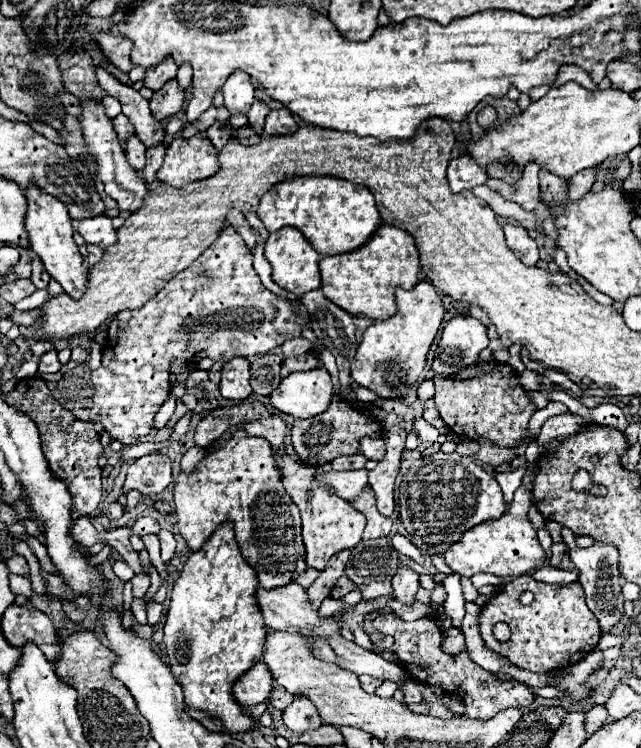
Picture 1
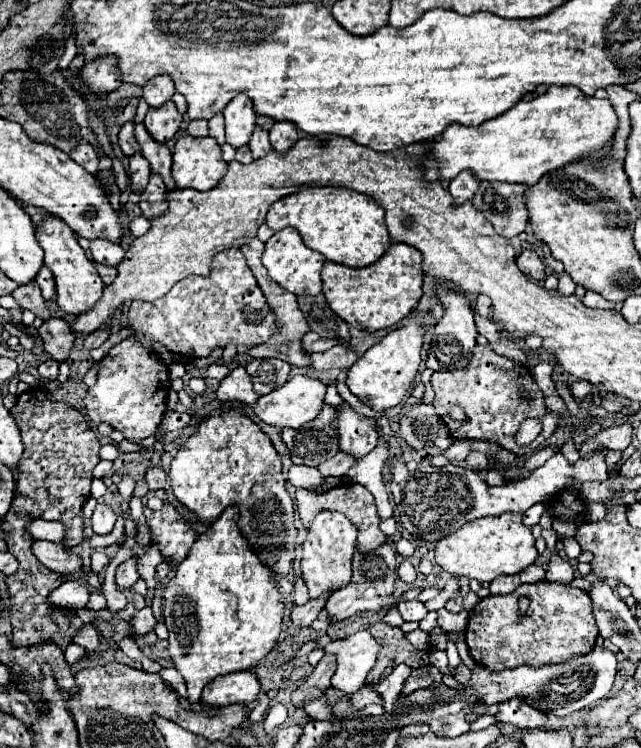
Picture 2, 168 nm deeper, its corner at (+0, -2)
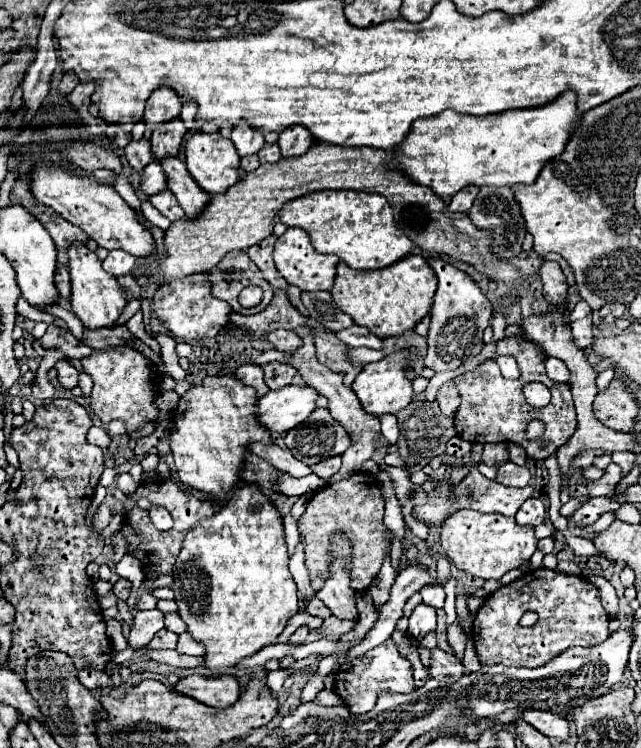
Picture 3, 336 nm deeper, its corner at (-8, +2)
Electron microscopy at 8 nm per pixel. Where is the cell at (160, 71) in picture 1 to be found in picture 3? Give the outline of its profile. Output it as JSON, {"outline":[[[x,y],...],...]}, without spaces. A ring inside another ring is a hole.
{"outline":[[[159,88],[151,94],[145,106],[145,124],[161,124],[171,122],[171,118],[177,118],[181,112],[181,100],[171,88]]]}

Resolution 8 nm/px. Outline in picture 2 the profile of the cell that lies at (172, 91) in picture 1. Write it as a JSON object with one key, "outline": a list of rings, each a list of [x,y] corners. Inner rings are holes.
{"outline":[[[171,100],[159,106],[159,110],[149,110],[145,116],[145,126],[155,140],[159,142],[171,140],[181,126],[181,114],[177,112],[175,102]]]}

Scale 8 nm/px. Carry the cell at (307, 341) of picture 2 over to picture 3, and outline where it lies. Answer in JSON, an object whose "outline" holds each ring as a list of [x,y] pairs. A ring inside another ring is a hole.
{"outline":[[[357,324],[337,332],[337,338],[341,342],[345,342],[347,346],[351,346],[351,348],[355,348],[355,346],[365,346],[365,348],[373,348],[373,350],[381,350],[383,348],[383,340],[381,338],[377,338],[367,328],[357,326]]]}

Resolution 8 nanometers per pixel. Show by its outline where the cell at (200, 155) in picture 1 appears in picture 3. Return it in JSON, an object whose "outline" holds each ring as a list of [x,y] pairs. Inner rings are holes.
{"outline":[[[193,134],[185,146],[185,164],[193,180],[209,194],[227,192],[239,180],[239,154],[231,140],[215,134]]]}

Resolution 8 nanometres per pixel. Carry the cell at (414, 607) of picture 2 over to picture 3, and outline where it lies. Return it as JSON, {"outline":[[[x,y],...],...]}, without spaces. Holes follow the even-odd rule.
{"outline":[[[419,604],[413,614],[409,616],[409,634],[415,640],[421,640],[425,634],[435,632],[437,622],[435,622],[435,608],[427,606],[427,604]]]}

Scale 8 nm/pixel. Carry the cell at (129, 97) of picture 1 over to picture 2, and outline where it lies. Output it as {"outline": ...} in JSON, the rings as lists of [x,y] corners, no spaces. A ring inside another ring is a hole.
{"outline":[[[135,122],[135,138],[137,138],[139,146],[141,146],[143,156],[149,160],[151,170],[157,172],[157,174],[161,174],[167,190],[175,188],[175,182],[171,178],[171,162],[173,160],[171,160],[169,148],[163,142],[155,142],[155,138],[151,138],[147,134],[147,128],[145,128],[143,122]]]}

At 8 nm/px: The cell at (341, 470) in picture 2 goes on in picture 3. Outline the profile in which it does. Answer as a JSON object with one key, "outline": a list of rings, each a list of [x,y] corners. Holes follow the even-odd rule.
{"outline":[[[339,456],[325,458],[325,460],[321,460],[321,462],[317,462],[317,464],[311,466],[313,474],[317,474],[317,476],[323,478],[323,480],[329,480],[333,474],[339,472],[339,468],[341,468],[341,458],[339,458]]]}

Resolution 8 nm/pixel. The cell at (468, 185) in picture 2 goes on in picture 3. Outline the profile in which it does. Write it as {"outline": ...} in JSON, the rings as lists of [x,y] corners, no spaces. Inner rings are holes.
{"outline":[[[475,186],[459,190],[459,192],[451,198],[451,202],[449,202],[449,210],[451,210],[451,212],[467,212],[467,210],[471,208],[471,204],[473,204],[477,192],[479,192],[479,188],[475,188]]]}

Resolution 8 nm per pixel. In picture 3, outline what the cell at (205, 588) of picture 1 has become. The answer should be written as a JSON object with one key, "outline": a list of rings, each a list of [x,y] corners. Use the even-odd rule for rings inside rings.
{"outline":[[[245,484],[237,488],[231,500],[211,518],[191,526],[173,568],[173,590],[177,596],[179,616],[189,628],[189,634],[205,644],[205,668],[223,674],[239,660],[269,646],[285,628],[291,616],[299,612],[297,586],[289,572],[289,556],[283,532],[283,520],[269,496],[259,484]]]}

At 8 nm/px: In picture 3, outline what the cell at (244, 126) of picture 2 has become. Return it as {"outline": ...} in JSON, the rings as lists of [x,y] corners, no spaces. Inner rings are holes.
{"outline":[[[241,122],[241,124],[237,124],[237,126],[233,128],[231,140],[233,140],[233,144],[235,144],[239,156],[257,154],[257,152],[265,146],[263,134],[261,134],[259,130],[253,130],[253,128],[247,126],[245,122]]]}

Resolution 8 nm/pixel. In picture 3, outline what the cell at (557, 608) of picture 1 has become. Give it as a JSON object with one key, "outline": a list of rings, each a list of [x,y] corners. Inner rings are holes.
{"outline":[[[529,570],[515,582],[499,588],[495,594],[485,598],[485,604],[475,615],[473,622],[473,642],[479,662],[483,666],[503,664],[503,666],[525,666],[539,668],[545,666],[551,658],[559,656],[563,650],[573,646],[595,646],[611,636],[609,632],[609,614],[601,606],[599,590],[583,576],[569,576],[557,570]],[[525,612],[537,612],[537,622],[531,628],[521,628],[519,620]]]}

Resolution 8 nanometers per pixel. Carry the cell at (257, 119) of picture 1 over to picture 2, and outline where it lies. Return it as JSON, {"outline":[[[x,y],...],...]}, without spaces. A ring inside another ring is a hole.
{"outline":[[[255,126],[253,134],[251,134],[249,148],[251,148],[251,152],[253,152],[255,158],[265,156],[267,150],[271,150],[271,144],[269,144],[269,138],[267,138],[267,130],[263,130],[261,126]]]}

